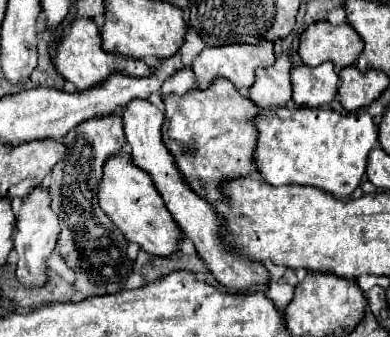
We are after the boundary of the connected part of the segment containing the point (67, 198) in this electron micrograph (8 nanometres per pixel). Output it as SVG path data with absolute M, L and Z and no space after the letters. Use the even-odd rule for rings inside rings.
M120 113L98 115L82 121L64 137L64 145L64 157L54 165L46 179L52 195L52 209L56 209L62 227L58 237L60 253L68 267L76 271L74 287L86 297L116 293L124 289L124 281L132 275L132 259L126 255L128 245L122 231L98 205L98 183L104 161L124 145Z

